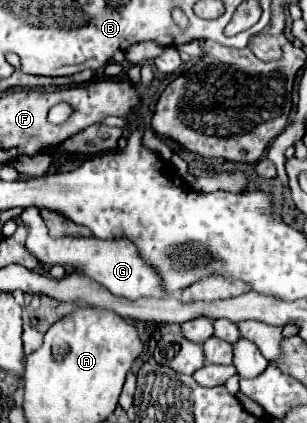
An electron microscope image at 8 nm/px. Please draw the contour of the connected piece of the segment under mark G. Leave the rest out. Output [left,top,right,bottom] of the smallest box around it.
[19,206,169,300]

